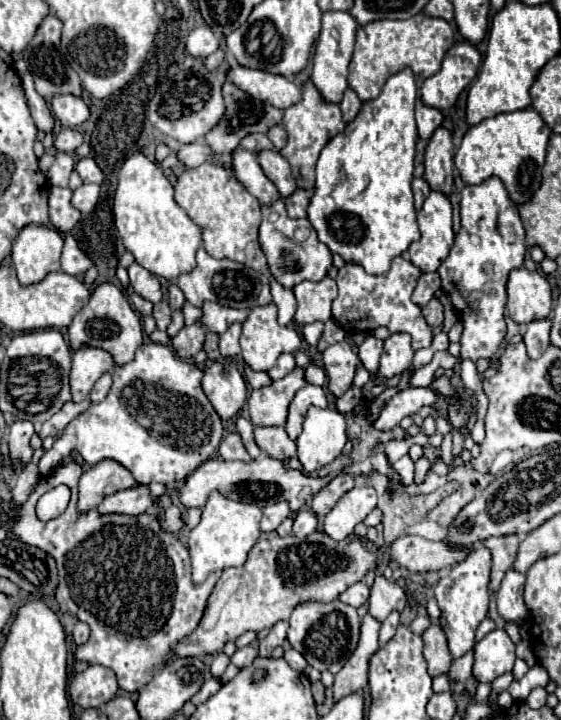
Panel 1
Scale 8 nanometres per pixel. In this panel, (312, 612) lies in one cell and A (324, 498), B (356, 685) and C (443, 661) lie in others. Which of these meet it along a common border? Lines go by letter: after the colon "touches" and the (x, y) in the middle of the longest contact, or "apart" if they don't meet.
A: apart
B: touches (354, 649)
C: apart

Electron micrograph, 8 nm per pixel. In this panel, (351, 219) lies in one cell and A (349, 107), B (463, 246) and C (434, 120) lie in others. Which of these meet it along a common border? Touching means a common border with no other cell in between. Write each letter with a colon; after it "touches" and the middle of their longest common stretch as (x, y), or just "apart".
A: touches (356, 115)
B: apart
C: touches (415, 118)

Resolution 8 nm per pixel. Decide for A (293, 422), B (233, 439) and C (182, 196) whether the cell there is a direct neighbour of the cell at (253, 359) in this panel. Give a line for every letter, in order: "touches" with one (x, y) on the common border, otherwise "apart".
A: apart
B: apart
C: touches (277, 317)

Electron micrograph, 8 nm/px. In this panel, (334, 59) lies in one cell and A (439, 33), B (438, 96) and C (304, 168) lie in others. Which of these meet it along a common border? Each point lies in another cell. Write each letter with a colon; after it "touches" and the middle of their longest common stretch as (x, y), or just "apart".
A: touches (351, 56)
B: apart
C: touches (320, 94)

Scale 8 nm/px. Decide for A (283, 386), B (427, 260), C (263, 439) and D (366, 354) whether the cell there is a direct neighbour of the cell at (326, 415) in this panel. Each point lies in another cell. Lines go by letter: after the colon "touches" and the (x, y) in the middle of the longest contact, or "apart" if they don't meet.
A: apart
B: apart
C: touches (295, 447)
D: apart

